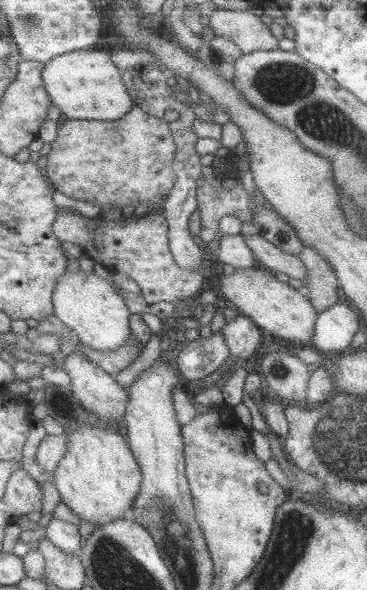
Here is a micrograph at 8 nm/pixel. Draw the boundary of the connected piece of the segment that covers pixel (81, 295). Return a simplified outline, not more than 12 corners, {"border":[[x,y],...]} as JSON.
{"border":[[100,268],[68,272],[54,314],[96,351],[131,337],[131,310]]}

